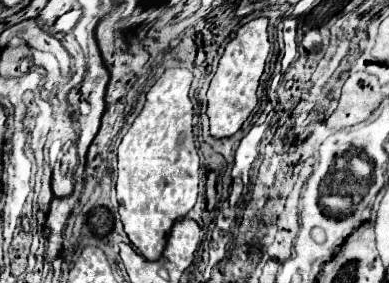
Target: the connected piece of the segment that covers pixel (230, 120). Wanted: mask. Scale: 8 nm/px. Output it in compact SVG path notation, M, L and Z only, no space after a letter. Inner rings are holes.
M255 18L243 24L237 30L233 42L227 44L217 72L207 90L207 116L209 116L209 132L213 138L229 138L233 136L243 122L249 118L253 108L257 106L257 84L265 68L265 60L269 54L269 40L267 40L267 18Z

